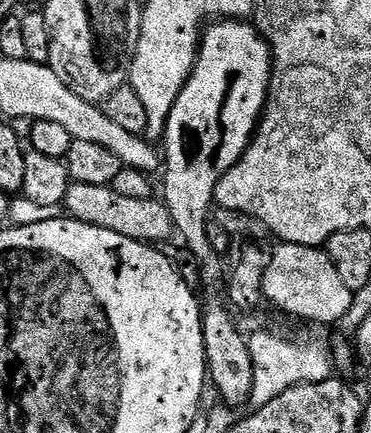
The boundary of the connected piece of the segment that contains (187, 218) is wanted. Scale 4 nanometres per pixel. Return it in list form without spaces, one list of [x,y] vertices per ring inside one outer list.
[[[230,18],[220,19],[218,22],[211,22],[206,25],[205,31],[202,33],[199,42],[199,56],[195,60],[195,69],[191,71],[191,77],[187,79],[187,84],[181,90],[181,94],[177,98],[175,108],[171,112],[171,118],[167,121],[167,130],[165,133],[165,141],[167,140],[167,173],[163,176],[163,188],[161,184],[161,199],[167,205],[169,214],[175,223],[175,232],[178,235],[183,235],[182,243],[193,254],[193,258],[197,258],[199,263],[199,279],[202,287],[207,287],[207,300],[205,296],[205,303],[202,305],[203,309],[203,337],[205,338],[205,350],[207,351],[207,370],[209,373],[210,383],[215,384],[215,388],[219,391],[219,396],[224,405],[227,405],[233,410],[238,410],[242,404],[245,406],[251,404],[251,391],[255,378],[253,376],[253,358],[251,351],[247,345],[248,337],[243,336],[241,329],[235,325],[236,313],[229,307],[228,301],[225,299],[225,270],[223,274],[224,257],[215,252],[211,235],[208,232],[208,227],[213,220],[213,209],[216,207],[215,191],[221,182],[221,178],[225,178],[225,174],[240,160],[241,157],[247,152],[247,148],[251,145],[251,141],[255,139],[255,133],[259,127],[263,109],[267,107],[267,93],[271,91],[271,47],[267,44],[267,39],[259,33],[258,27],[254,23],[248,22],[246,19],[232,20]]]

